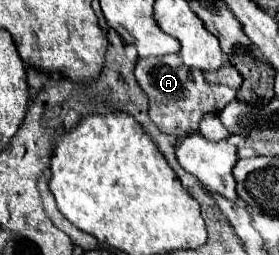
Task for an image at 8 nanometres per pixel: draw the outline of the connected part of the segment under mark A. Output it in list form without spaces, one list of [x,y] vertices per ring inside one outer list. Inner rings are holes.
[[[177,54],[139,58],[135,64],[135,78],[149,98],[149,116],[153,124],[171,138],[177,138],[183,132],[177,130],[177,126],[189,126],[187,130],[197,128],[203,114],[217,114],[237,94],[227,86],[207,84],[203,72],[181,64],[181,58]]]

